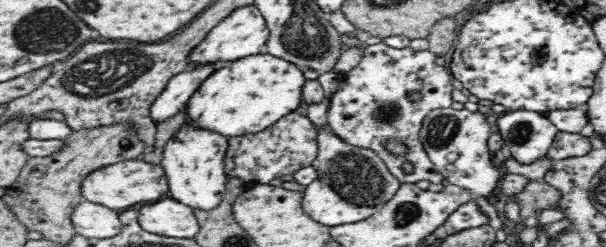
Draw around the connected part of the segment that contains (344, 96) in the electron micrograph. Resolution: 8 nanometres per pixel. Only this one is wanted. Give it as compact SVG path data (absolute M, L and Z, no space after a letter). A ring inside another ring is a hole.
M384 42L368 45L362 49L358 65L339 75L339 89L329 98L327 123L331 130L354 147L375 151L401 185L424 180L435 184L443 181L419 139L426 116L433 109L450 108L453 102L452 74L436 64L436 57L430 50L415 51L410 46L396 49ZM412 93L418 93L419 100L410 99ZM388 142L400 142L406 146L406 151L392 154L386 149ZM405 161L414 165L412 175L404 173L402 165Z

